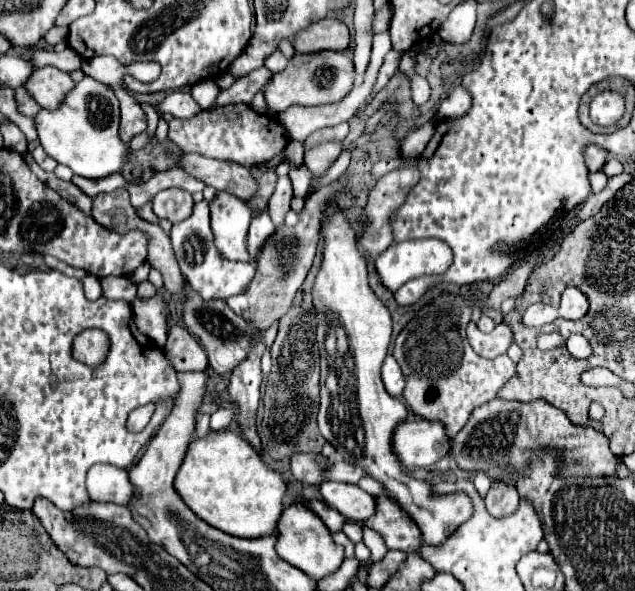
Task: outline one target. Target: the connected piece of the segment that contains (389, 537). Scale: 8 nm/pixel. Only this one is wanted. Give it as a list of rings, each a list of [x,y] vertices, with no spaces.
[[[385,495],[377,497],[377,513],[363,525],[375,529],[383,537],[387,549],[399,549],[405,553],[419,553],[421,549],[423,537],[419,527]]]

